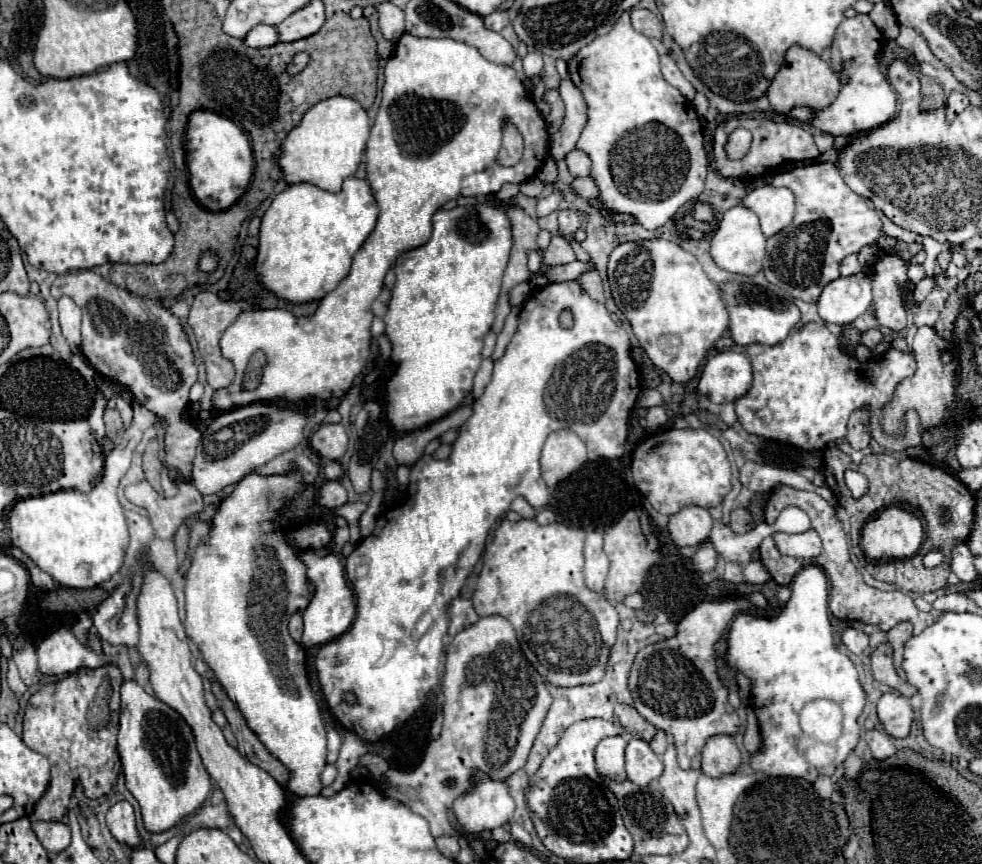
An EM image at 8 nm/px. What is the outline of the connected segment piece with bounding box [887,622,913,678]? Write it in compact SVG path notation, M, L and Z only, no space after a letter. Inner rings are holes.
M899 622L897 626L893 626L889 632L887 632L887 640L889 644L893 646L893 660L895 660L895 668L899 672L899 676L903 678L903 670L901 670L901 660L903 660L903 646L905 642L911 638L911 630L913 626L909 622Z

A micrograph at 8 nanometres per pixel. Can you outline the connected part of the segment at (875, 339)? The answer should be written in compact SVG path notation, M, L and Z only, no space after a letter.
M867 330L865 334L863 334L863 338L861 338L861 342L873 352L875 350L875 346L879 344L883 340L883 334L879 332L879 330Z

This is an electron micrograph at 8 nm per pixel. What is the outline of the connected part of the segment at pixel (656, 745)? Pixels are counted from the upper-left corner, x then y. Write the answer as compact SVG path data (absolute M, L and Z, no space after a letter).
M657 730L655 738L651 740L651 748L653 748L653 752L659 754L659 756L665 752L665 748L667 748L667 734L665 734L663 730Z

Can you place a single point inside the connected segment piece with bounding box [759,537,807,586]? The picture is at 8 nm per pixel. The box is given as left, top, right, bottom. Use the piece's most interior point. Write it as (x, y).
(782, 568)

